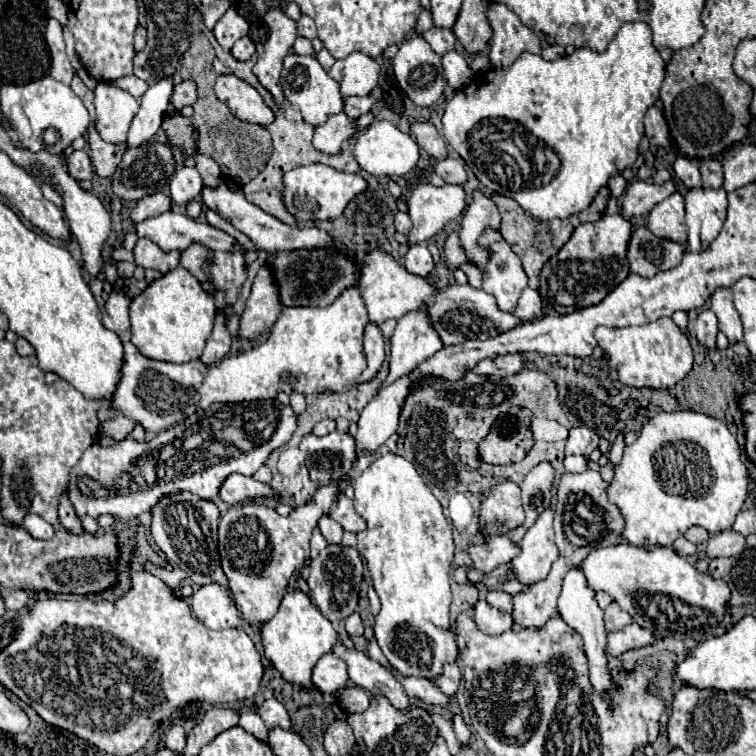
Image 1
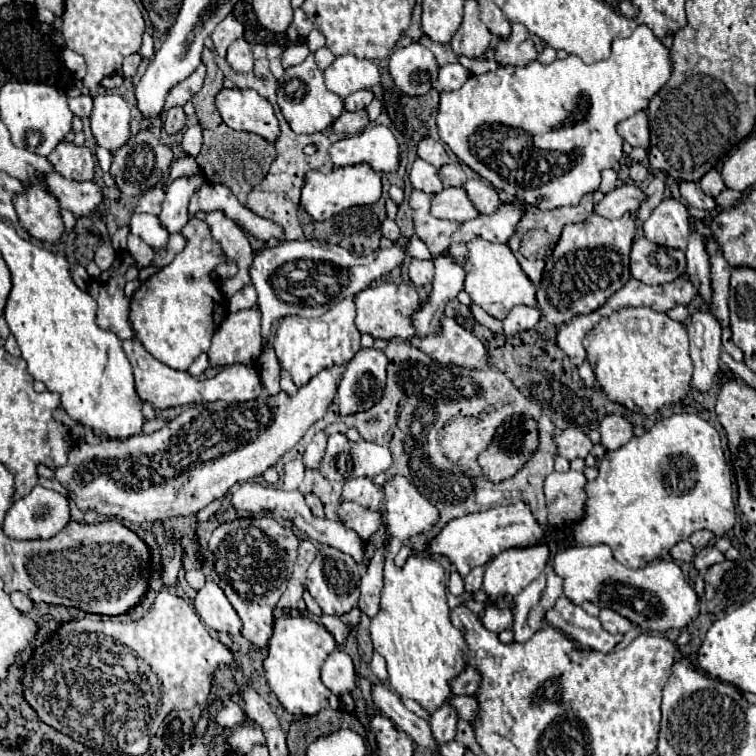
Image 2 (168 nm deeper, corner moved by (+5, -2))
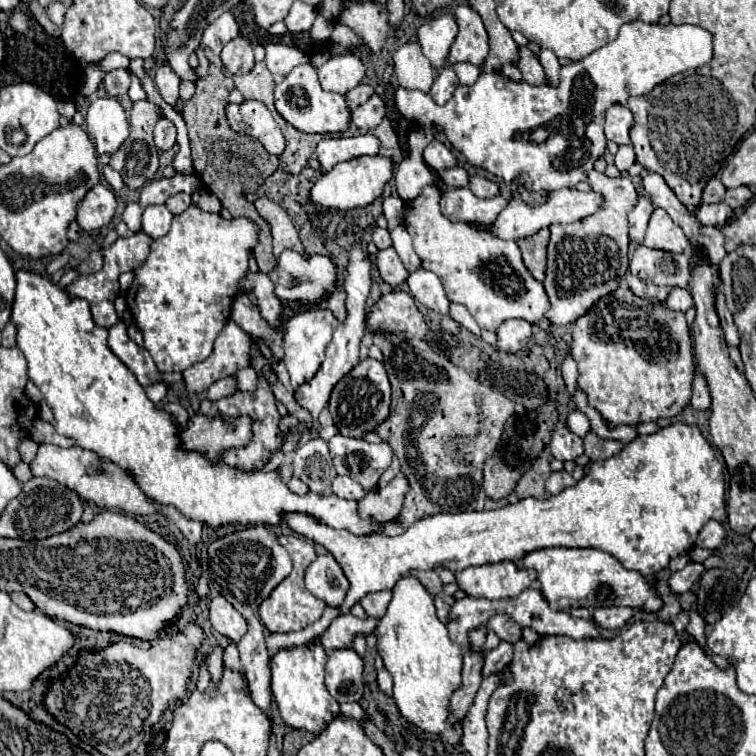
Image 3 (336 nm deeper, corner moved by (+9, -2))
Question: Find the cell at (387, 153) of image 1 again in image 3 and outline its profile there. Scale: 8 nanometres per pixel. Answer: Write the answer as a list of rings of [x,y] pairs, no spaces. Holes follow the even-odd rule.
[[[357,135],[357,137],[327,137],[317,143],[315,149],[321,169],[331,171],[341,161],[351,161],[353,157],[361,155],[377,155],[379,153],[379,139],[373,135]]]

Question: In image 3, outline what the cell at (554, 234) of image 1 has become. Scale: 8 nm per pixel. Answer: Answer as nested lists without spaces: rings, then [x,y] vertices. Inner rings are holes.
[[[541,229],[539,233],[519,239],[517,241],[523,253],[523,261],[527,263],[527,269],[537,281],[545,279],[545,263],[547,263],[547,243],[549,243],[549,229]]]

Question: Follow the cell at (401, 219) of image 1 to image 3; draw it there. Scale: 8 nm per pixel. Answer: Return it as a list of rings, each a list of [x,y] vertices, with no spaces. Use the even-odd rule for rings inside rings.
[[[375,227],[375,231],[373,231],[373,243],[377,245],[377,249],[391,247],[391,235],[389,235],[389,231]]]

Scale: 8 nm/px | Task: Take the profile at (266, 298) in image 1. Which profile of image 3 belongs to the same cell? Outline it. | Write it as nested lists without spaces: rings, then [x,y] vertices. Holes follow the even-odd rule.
[[[231,319],[215,339],[215,349],[209,359],[191,365],[183,371],[183,381],[189,393],[201,393],[211,383],[249,367],[251,337]]]

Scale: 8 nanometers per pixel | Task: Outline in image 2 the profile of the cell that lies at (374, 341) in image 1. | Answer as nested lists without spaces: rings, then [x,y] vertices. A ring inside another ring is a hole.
[[[375,347],[361,349],[347,363],[337,391],[341,415],[365,411],[379,401],[385,387],[385,367],[387,357]]]

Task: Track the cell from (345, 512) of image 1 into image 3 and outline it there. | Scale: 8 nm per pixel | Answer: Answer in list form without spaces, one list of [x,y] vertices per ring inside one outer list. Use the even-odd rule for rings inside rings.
[[[399,471],[385,487],[367,493],[359,501],[359,513],[367,517],[375,517],[379,519],[379,523],[393,521],[397,519],[407,493],[409,493],[409,481]]]

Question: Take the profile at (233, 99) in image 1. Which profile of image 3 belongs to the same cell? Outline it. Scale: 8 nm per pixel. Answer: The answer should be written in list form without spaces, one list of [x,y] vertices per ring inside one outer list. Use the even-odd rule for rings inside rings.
[[[245,101],[243,105],[231,103],[227,107],[227,119],[233,131],[255,137],[271,155],[279,157],[285,151],[281,127],[261,101]]]

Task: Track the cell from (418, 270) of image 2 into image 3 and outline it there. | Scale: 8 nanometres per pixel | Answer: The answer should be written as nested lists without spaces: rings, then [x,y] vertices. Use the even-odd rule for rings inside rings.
[[[419,267],[415,273],[409,275],[407,285],[409,285],[409,291],[415,297],[415,301],[419,301],[421,305],[425,305],[431,311],[443,313],[443,315],[449,313],[447,293],[441,285],[441,279],[435,273]]]

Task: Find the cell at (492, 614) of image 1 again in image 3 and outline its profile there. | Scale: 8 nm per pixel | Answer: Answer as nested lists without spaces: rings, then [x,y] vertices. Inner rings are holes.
[[[495,615],[489,623],[487,623],[487,629],[495,631],[499,635],[501,641],[507,641],[507,643],[517,643],[521,639],[521,625],[517,625],[509,615]]]

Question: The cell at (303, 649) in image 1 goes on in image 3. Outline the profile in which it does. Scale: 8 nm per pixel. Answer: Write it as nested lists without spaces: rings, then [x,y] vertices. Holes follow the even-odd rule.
[[[307,643],[301,647],[281,649],[271,659],[271,673],[273,673],[271,691],[285,725],[319,735],[327,727],[327,723],[333,717],[337,717],[339,703],[329,695],[323,683],[325,663],[327,663],[327,651],[323,651],[319,643]]]

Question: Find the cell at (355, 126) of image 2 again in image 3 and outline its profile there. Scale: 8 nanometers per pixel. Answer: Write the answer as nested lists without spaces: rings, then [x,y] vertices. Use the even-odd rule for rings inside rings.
[[[373,95],[367,103],[359,105],[351,113],[351,123],[363,131],[371,131],[383,121],[383,117],[385,117],[385,103],[379,95]]]

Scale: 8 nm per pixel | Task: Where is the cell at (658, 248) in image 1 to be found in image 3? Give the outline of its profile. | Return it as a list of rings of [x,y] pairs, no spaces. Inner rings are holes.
[[[639,245],[633,253],[629,271],[653,285],[687,287],[691,279],[689,257],[691,257],[689,251],[669,253]]]

